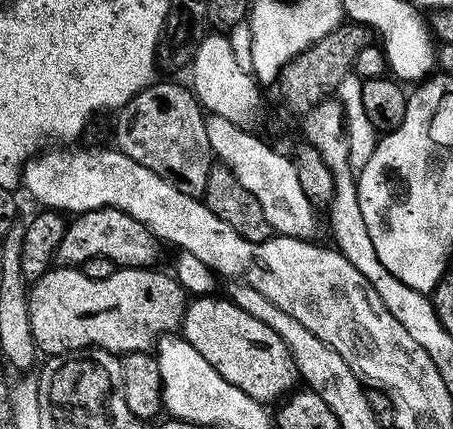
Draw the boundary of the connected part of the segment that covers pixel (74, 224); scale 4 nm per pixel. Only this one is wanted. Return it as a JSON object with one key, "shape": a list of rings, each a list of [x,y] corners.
{"shape":[[[93,209],[87,213],[79,213],[67,224],[64,239],[60,239],[60,247],[56,261],[62,267],[81,267],[88,259],[103,257],[112,259],[115,266],[128,269],[144,269],[155,264],[160,242],[144,223],[132,219],[119,209]]]}

